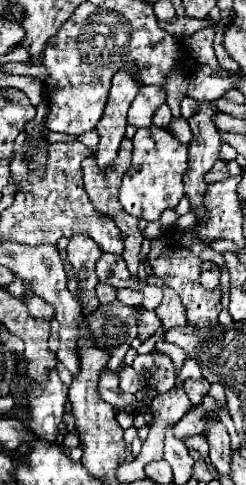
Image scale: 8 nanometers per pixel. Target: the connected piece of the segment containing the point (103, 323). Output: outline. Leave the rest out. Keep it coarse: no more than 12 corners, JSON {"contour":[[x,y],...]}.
{"contour":[[114,300],[88,316],[96,344],[120,368],[138,336],[138,310]]}

